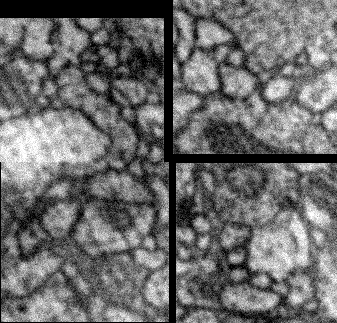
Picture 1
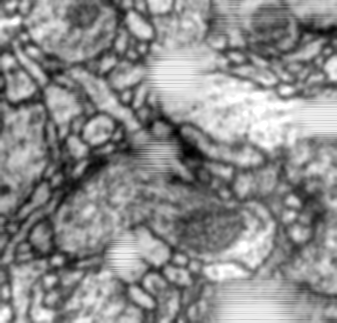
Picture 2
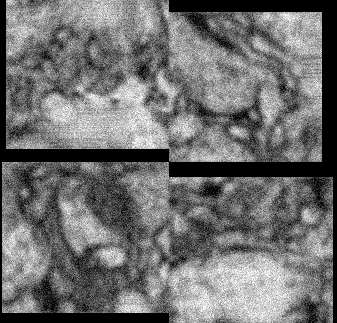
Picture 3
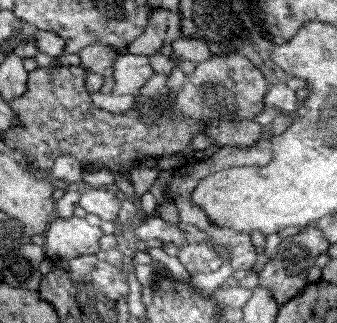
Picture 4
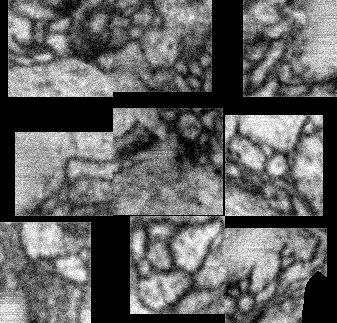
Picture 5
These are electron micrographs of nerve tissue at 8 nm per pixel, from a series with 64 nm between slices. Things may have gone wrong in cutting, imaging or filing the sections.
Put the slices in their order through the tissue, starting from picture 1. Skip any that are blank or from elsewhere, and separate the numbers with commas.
1, 4, 5, 3, 2

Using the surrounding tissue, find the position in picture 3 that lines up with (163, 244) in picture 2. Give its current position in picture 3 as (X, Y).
(161, 233)

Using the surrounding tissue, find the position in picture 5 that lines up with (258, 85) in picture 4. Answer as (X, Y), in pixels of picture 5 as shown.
(31, 227)

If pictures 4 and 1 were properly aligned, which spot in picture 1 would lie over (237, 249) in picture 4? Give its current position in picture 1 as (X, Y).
(67, 85)

